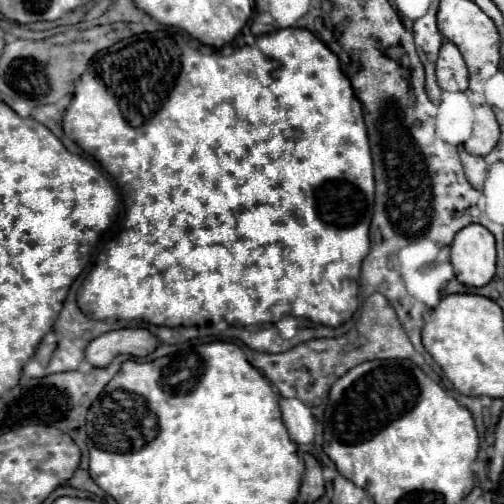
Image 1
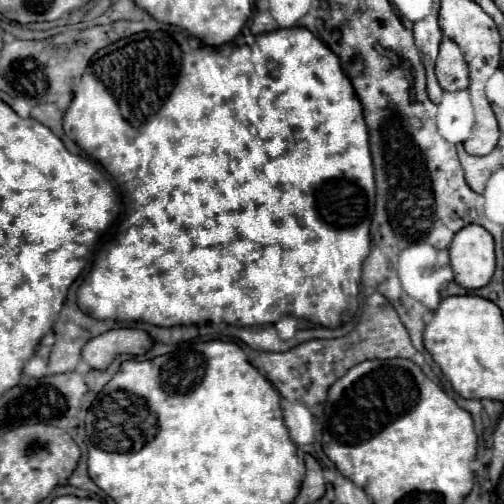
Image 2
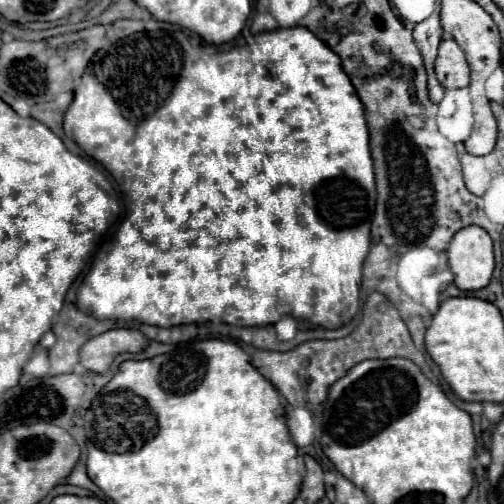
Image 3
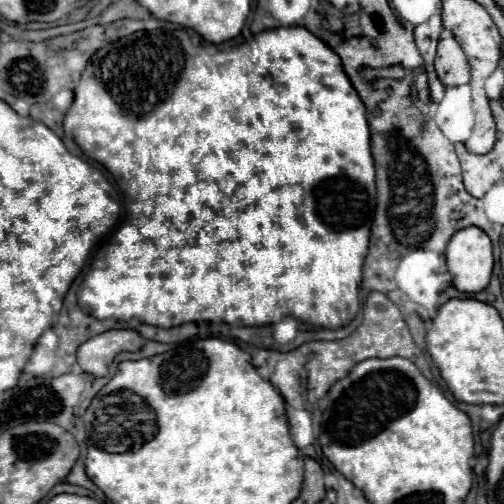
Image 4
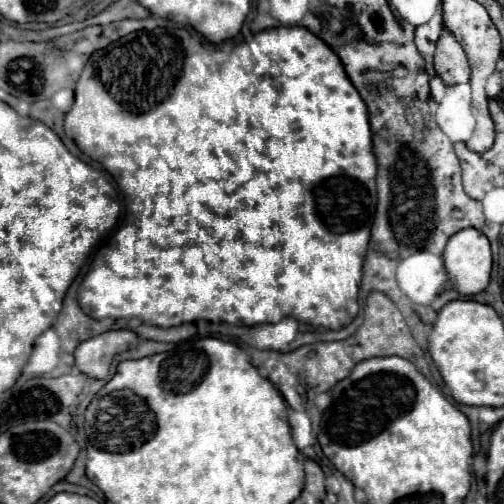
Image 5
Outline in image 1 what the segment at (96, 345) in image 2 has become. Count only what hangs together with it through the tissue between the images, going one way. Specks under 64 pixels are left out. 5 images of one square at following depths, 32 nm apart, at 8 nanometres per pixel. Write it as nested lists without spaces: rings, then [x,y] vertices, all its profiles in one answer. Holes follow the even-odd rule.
[[[122,328],[94,338],[84,348],[84,358],[88,364],[96,368],[106,368],[118,354],[146,356],[156,346],[158,346],[156,336],[152,336],[146,328]]]

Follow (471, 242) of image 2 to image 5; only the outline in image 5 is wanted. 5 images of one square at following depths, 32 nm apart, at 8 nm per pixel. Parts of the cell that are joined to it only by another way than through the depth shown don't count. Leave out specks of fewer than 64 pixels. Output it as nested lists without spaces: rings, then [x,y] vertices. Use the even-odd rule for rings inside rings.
[[[476,228],[456,232],[444,248],[444,268],[450,286],[462,296],[474,296],[488,286],[492,252],[488,238]]]

